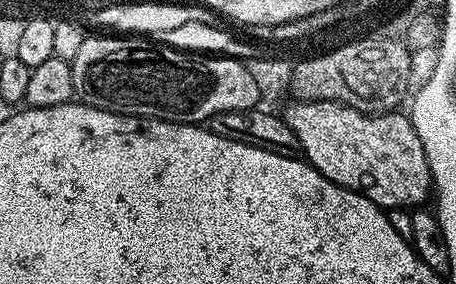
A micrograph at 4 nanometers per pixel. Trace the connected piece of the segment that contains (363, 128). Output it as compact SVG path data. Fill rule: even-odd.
M310 101L295 106L295 111L291 111L286 119L289 128L297 132L297 140L303 149L302 157L338 186L373 200L373 204L386 211L419 208L426 203L423 202L426 198L428 201L432 197L431 169L425 160L425 148L421 148L421 140L406 113L363 114L340 102Z

